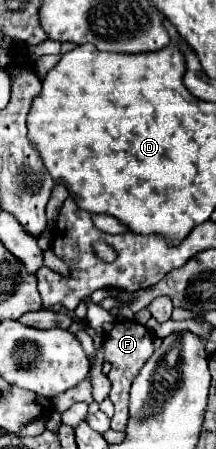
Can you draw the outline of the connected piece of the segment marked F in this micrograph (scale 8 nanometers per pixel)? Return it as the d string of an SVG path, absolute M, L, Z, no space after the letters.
M119 319L111 331L105 333L105 343L103 343L103 361L111 363L111 371L109 371L109 381L111 381L111 391L109 391L109 399L115 405L115 415L111 419L111 429L115 431L123 431L129 419L127 413L127 393L131 387L131 381L137 377L139 369L145 365L145 361L151 357L153 353L153 333L143 327L137 321L125 321Z

